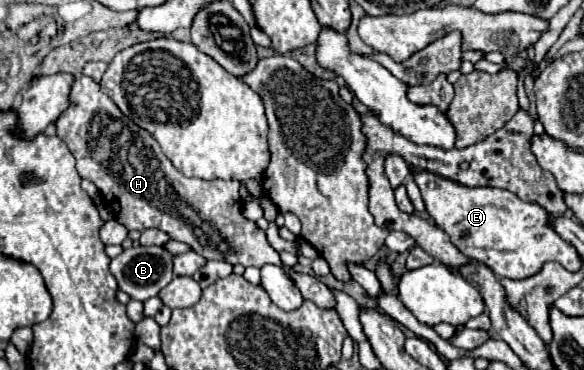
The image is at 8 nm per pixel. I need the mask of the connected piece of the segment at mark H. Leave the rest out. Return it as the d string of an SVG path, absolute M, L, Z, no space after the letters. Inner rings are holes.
M76 76L70 90L70 106L56 120L56 136L66 142L68 150L76 158L76 170L82 178L96 184L102 198L108 202L114 218L126 230L148 230L158 228L172 240L188 244L194 252L206 260L224 260L242 266L280 266L302 292L304 300L314 302L322 310L336 310L334 292L316 276L300 274L282 264L280 254L268 244L266 232L256 222L242 216L240 182L236 180L200 180L188 178L172 166L162 152L160 144L136 126L130 118L126 120L118 106L100 90L100 86L88 76ZM96 114L110 116L110 124L96 140L90 138L90 124Z

